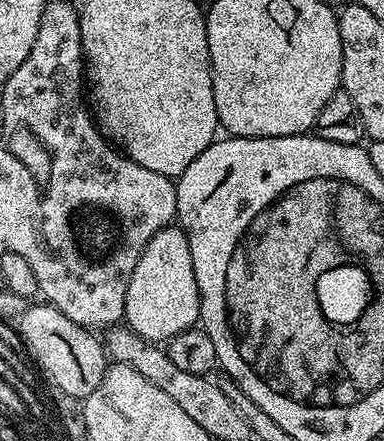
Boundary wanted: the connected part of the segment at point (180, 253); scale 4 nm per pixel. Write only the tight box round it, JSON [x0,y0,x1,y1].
[123,227,200,345]

